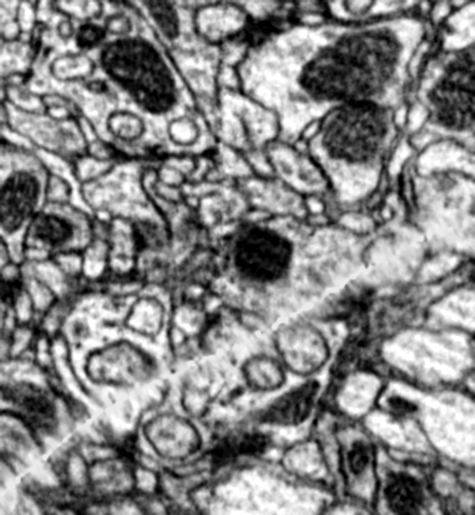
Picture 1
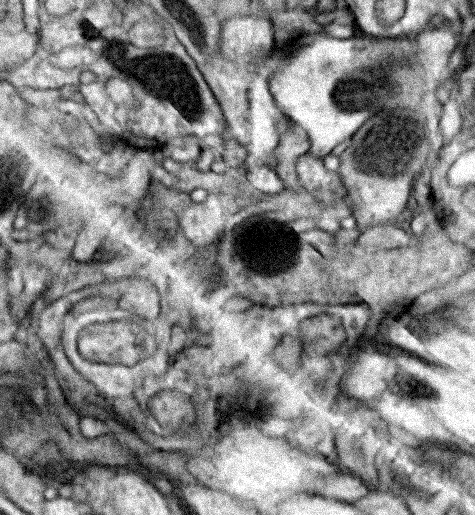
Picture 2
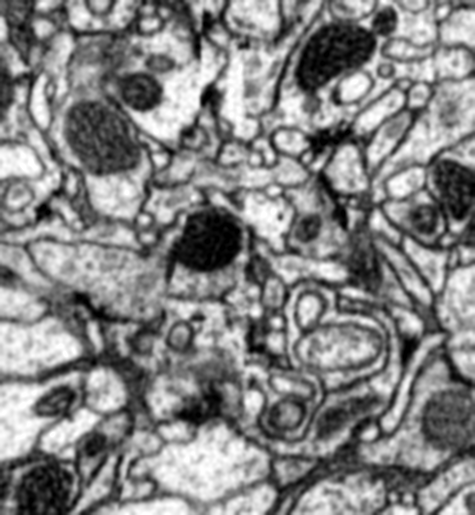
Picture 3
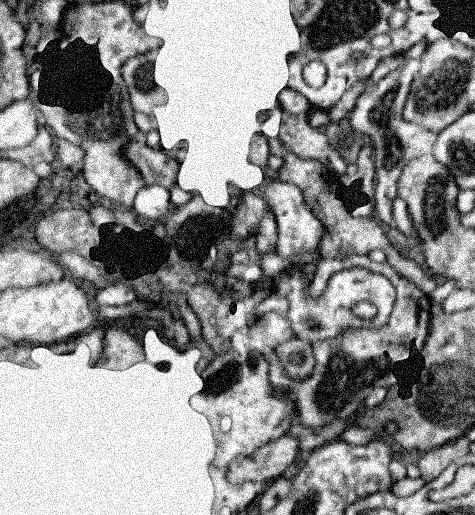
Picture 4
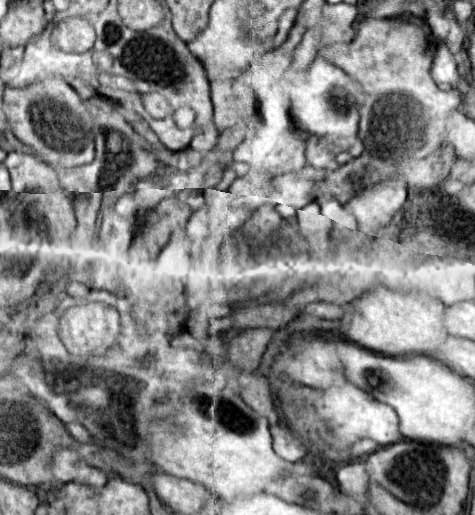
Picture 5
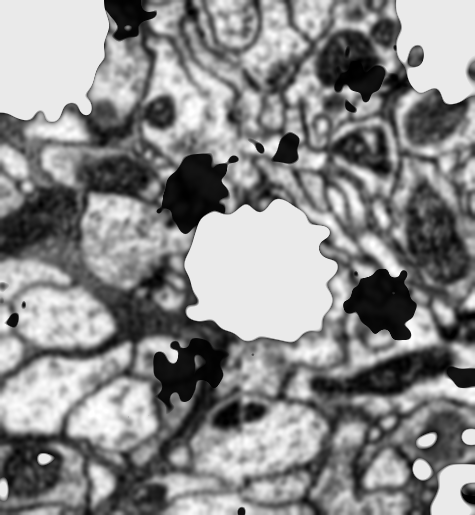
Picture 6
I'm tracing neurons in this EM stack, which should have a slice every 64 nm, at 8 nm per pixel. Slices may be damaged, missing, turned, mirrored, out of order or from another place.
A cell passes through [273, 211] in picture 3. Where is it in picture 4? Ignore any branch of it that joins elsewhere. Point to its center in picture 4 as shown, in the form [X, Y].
[299, 231]

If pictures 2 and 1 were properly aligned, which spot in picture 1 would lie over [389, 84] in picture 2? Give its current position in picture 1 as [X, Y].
[359, 70]

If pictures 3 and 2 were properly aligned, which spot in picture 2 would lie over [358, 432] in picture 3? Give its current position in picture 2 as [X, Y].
[98, 426]

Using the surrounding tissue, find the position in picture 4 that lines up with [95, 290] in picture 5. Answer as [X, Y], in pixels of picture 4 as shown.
[364, 252]

